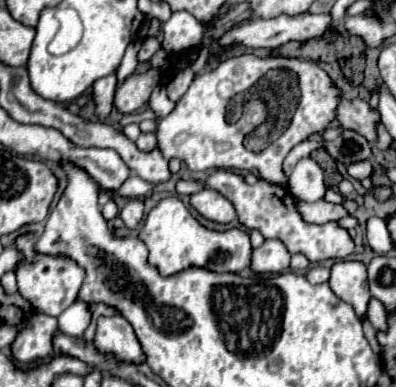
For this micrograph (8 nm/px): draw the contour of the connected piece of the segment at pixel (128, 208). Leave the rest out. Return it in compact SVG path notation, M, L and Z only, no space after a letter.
M129 199L127 205L121 209L119 217L125 221L127 229L137 229L143 221L143 201L141 199Z

